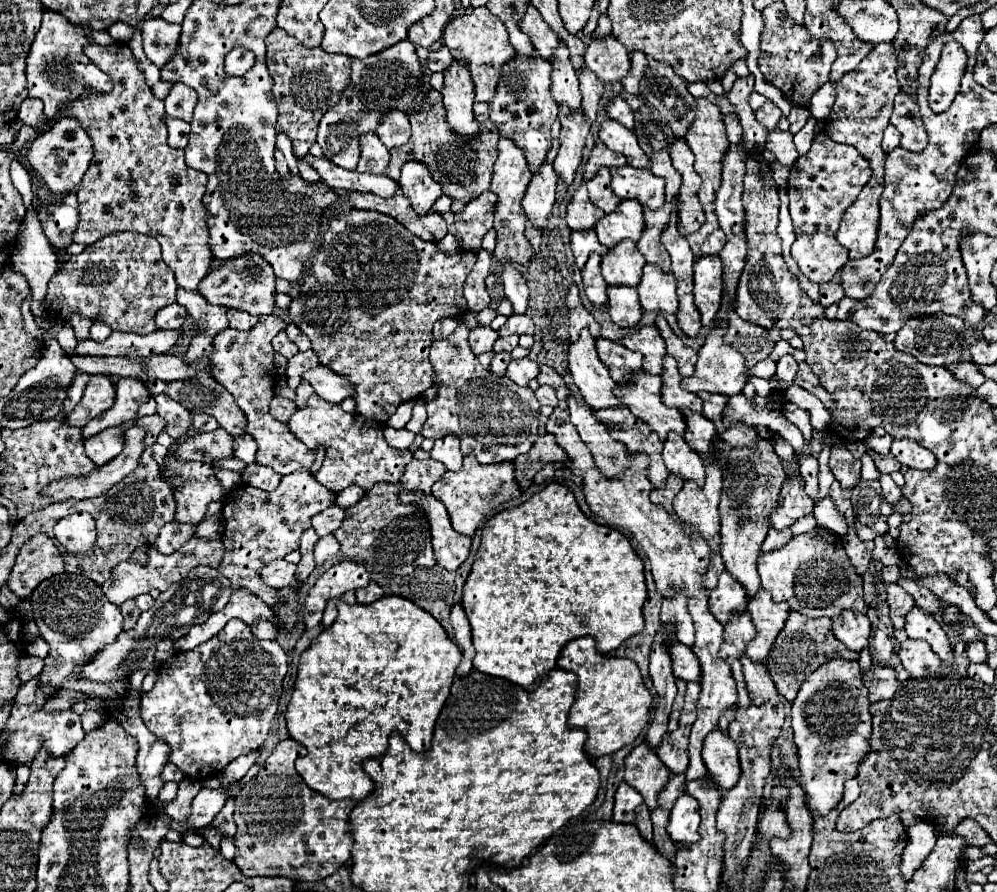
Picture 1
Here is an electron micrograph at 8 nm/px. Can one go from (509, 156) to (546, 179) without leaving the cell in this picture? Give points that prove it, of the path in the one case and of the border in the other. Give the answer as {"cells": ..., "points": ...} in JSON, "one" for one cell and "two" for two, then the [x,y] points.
{"cells":"two","points":[[529,222],[528,216],[526,215],[524,208],[522,207],[522,199],[526,194],[527,186],[530,184],[533,174]]}

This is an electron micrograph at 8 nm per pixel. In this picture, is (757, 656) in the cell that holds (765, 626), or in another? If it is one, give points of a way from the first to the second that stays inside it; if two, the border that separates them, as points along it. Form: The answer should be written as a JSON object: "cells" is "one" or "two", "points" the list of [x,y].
{"cells":"one","points":[[770,640]]}

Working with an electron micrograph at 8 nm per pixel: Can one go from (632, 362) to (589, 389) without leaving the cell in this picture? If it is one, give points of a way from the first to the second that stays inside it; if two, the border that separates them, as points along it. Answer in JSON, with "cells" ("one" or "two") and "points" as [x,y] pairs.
{"cells":"two","points":[[597,340],[596,349],[598,352],[598,357],[607,366],[609,366],[610,373],[612,374],[614,381],[620,383]]}

